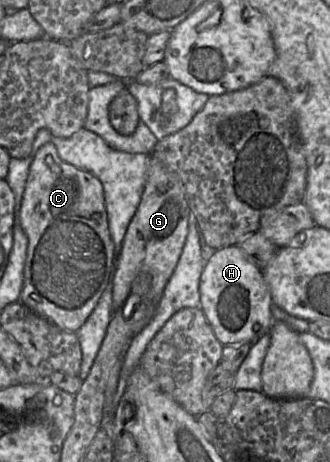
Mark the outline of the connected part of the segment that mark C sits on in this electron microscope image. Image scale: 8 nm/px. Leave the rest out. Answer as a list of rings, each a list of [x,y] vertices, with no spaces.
[[[47,142],[30,165],[19,220],[28,238],[20,301],[58,327],[76,332],[104,292],[114,260],[101,181],[63,161],[55,145]]]

